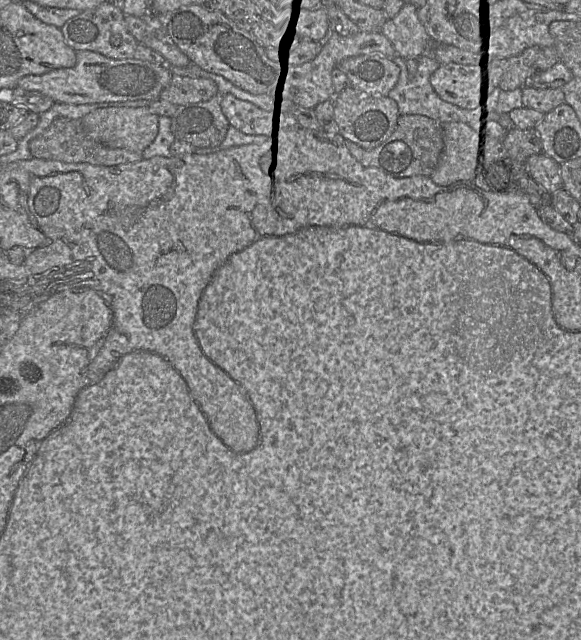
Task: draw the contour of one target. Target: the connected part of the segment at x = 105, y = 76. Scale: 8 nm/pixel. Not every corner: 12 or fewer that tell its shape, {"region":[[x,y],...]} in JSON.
{"region":[[77,51],[18,87],[75,105],[159,99],[172,69]]}

